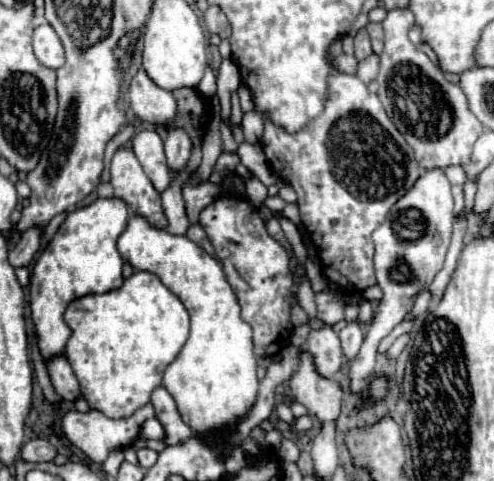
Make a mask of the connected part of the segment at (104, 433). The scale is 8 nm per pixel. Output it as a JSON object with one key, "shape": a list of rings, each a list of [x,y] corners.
{"shape":[[[146,404],[144,408],[140,408],[140,410],[138,410],[136,414],[132,414],[130,418],[122,418],[122,420],[112,420],[112,418],[104,416],[102,412],[98,412],[98,410],[90,410],[90,412],[86,412],[86,414],[72,410],[72,412],[68,412],[68,414],[62,418],[62,430],[64,430],[66,438],[68,438],[74,446],[78,446],[88,458],[92,458],[94,462],[104,462],[106,456],[108,456],[108,452],[110,452],[112,448],[126,448],[126,446],[130,446],[130,444],[138,438],[140,428],[142,428],[142,422],[148,420],[148,418],[154,418],[154,408],[152,408],[152,404]]]}

